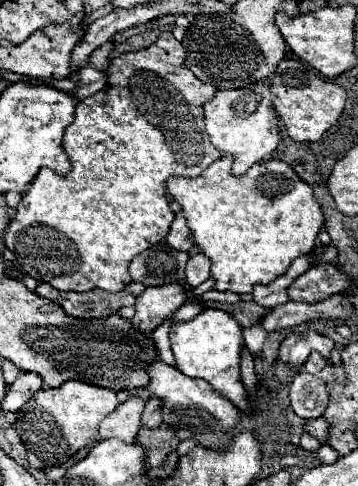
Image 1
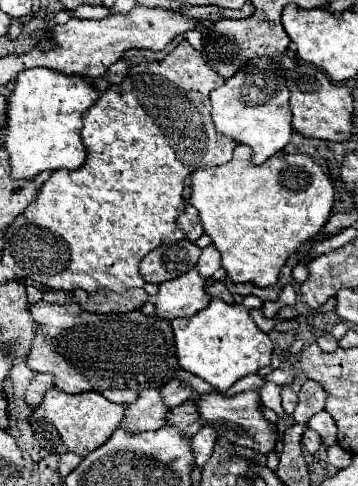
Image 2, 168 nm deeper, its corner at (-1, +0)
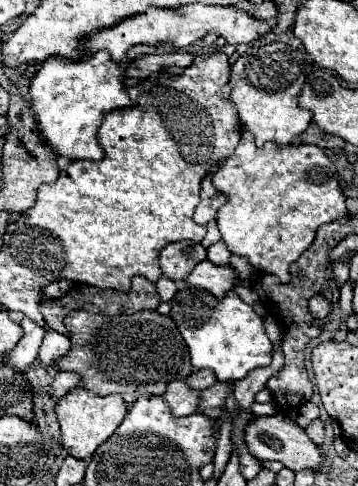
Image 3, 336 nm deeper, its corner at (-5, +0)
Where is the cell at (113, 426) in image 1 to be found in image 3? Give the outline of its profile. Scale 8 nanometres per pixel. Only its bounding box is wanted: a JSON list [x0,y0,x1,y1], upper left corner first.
[162,380,200,416]

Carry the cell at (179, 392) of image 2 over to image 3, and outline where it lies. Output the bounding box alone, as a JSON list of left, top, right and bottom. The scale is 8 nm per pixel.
[186,370,216,392]

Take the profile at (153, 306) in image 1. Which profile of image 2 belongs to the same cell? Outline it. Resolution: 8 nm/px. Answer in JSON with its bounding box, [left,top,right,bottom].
[156,268,210,320]

